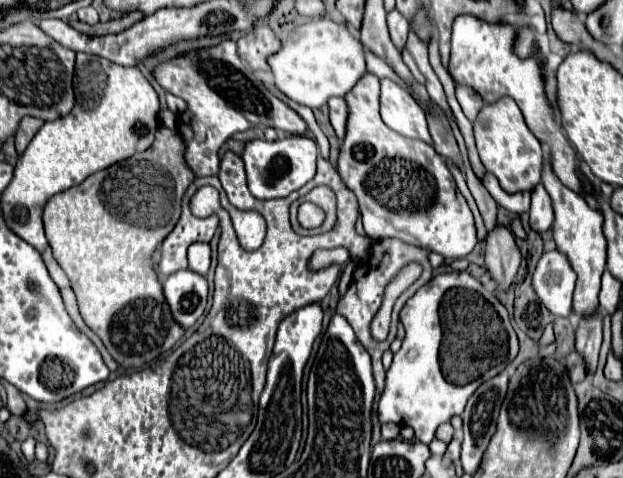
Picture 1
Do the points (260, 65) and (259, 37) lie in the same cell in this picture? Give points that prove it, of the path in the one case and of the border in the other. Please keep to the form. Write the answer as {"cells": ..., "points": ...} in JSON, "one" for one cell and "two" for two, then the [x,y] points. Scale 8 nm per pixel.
{"cells":"one","points":[[252,52]]}

